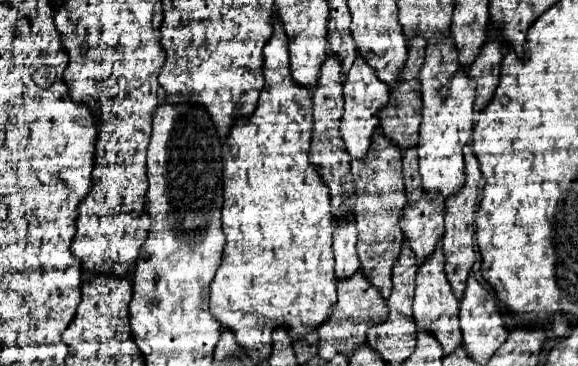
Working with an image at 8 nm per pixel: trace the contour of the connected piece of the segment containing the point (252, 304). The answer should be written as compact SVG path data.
M278 16L272 20L272 38L264 46L264 78L266 84L260 92L260 100L256 106L256 112L252 112L246 118L236 118L234 126L230 128L230 134L226 136L222 144L222 160L224 160L224 206L222 206L222 228L226 236L226 246L222 254L222 264L210 284L210 312L214 318L224 326L230 328L232 332L248 330L248 328L258 328L258 346L264 346L264 340L268 334L278 328L278 326L288 326L294 330L300 328L316 328L320 326L328 316L330 308L336 302L336 276L334 276L334 252L332 252L332 228L334 228L334 218L330 212L330 192L326 192L326 184L322 184L322 176L318 176L318 168L310 164L310 140L314 132L314 118L312 118L312 96L306 86L300 86L294 82L290 74L290 60L288 60L288 40L286 34L282 32L282 22Z

